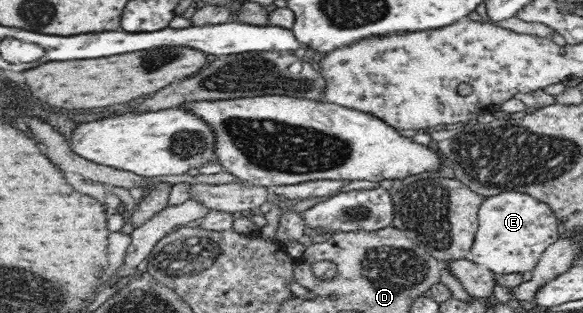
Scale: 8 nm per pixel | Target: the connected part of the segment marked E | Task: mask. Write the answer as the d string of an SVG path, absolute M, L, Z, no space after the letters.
M507 191L484 197L478 210L477 233L467 259L484 265L494 274L531 272L546 248L560 238L557 222L552 208L534 196Z

